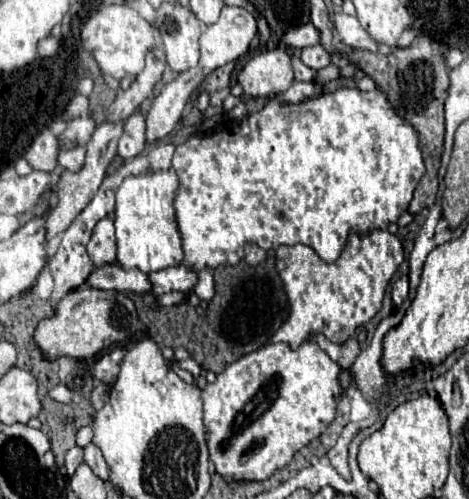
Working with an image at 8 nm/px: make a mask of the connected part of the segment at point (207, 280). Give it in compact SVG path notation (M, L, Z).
M201 270L199 272L199 282L195 286L195 294L201 298L201 300L211 300L213 298L213 274L209 270Z

